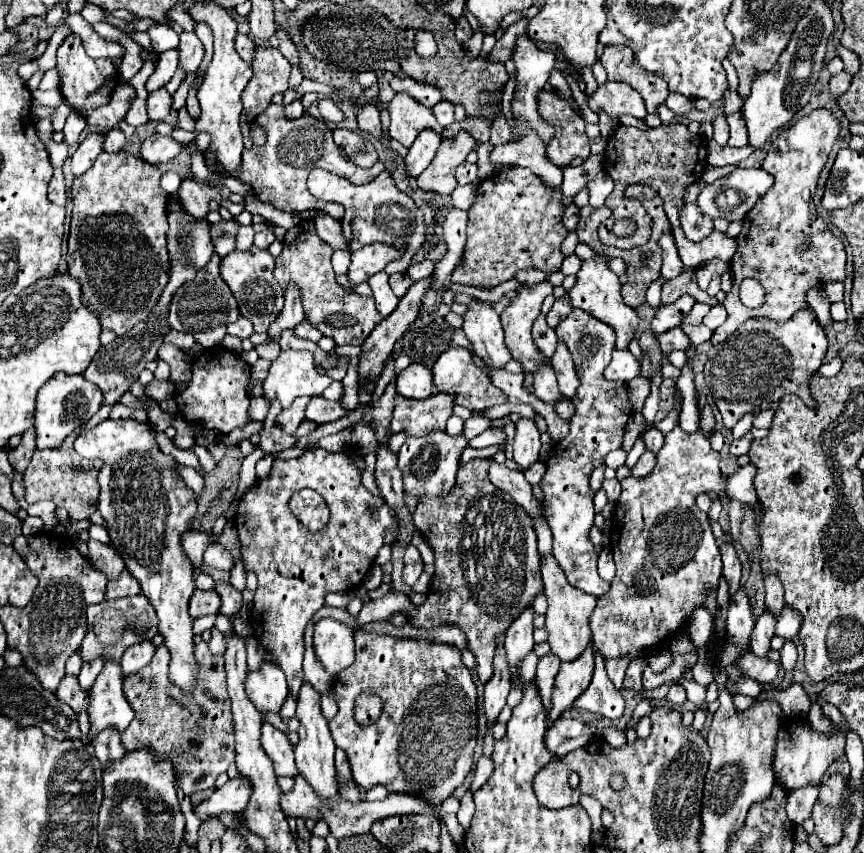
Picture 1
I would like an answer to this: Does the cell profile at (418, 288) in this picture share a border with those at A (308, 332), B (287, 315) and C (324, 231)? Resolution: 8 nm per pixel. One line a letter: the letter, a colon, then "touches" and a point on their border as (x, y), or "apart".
A: apart
B: apart
C: apart

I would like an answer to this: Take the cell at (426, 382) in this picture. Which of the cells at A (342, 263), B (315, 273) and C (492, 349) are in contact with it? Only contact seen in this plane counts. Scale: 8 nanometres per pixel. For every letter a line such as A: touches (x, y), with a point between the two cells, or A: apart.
A: apart
B: apart
C: apart

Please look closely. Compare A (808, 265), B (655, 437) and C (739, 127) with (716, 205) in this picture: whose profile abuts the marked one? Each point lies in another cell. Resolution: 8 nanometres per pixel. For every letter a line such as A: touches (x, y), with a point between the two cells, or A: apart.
A: touches (764, 193)
B: apart
C: apart

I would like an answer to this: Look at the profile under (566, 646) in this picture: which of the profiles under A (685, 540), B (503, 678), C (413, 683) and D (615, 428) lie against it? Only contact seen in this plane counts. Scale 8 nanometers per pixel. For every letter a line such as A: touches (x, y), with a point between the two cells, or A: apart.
A: touches (588, 622)
B: apart
C: apart
D: touches (569, 582)

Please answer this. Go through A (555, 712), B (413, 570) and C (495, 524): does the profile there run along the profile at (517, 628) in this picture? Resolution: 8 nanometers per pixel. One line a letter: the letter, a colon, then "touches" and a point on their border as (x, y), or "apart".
A: apart
B: apart
C: touches (516, 617)

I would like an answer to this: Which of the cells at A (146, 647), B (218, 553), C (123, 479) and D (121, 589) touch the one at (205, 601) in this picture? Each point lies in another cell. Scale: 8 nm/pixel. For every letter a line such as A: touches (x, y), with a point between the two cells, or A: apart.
A: apart
B: apart
C: touches (188, 604)
D: apart

